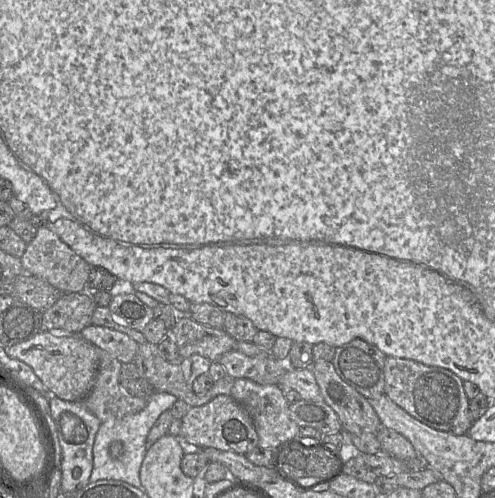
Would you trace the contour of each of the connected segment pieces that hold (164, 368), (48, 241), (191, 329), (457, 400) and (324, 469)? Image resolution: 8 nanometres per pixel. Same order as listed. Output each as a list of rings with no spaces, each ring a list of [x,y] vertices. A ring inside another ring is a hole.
[[[146,341],[139,344],[135,365],[154,387],[156,392],[166,392],[185,401],[190,407],[203,406],[218,395],[230,395],[235,379],[229,375],[214,382],[205,394],[195,394],[185,382],[179,364],[166,360],[157,344]]]
[[[46,226],[38,227],[35,237],[27,244],[20,260],[26,273],[45,280],[62,294],[88,290],[92,265]]]
[[[189,315],[180,316],[170,332],[175,337],[181,358],[198,354],[217,362],[222,354],[236,350],[237,341],[224,329],[201,324]]]
[[[387,356],[384,364],[385,394],[414,418],[436,430],[454,435],[468,432],[474,419],[463,380],[451,370],[428,366],[411,359]]]
[[[290,446],[277,456],[278,469],[291,478],[330,478],[338,472],[339,466],[336,455],[320,448]]]

